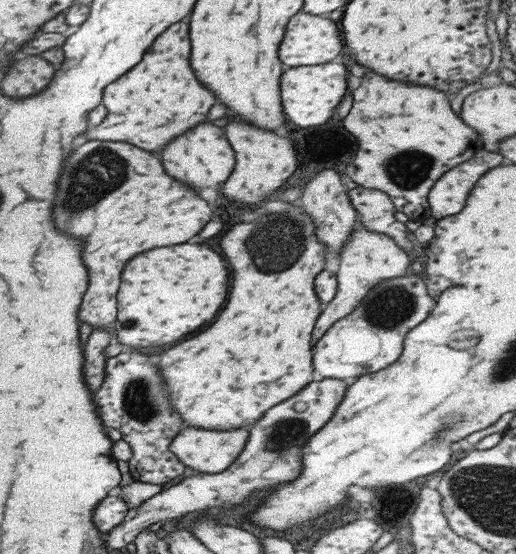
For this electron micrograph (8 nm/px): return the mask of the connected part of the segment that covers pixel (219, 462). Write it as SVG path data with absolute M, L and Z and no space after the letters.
M183 427L172 438L169 450L178 461L200 473L224 471L246 443L246 429L238 431L206 431Z

